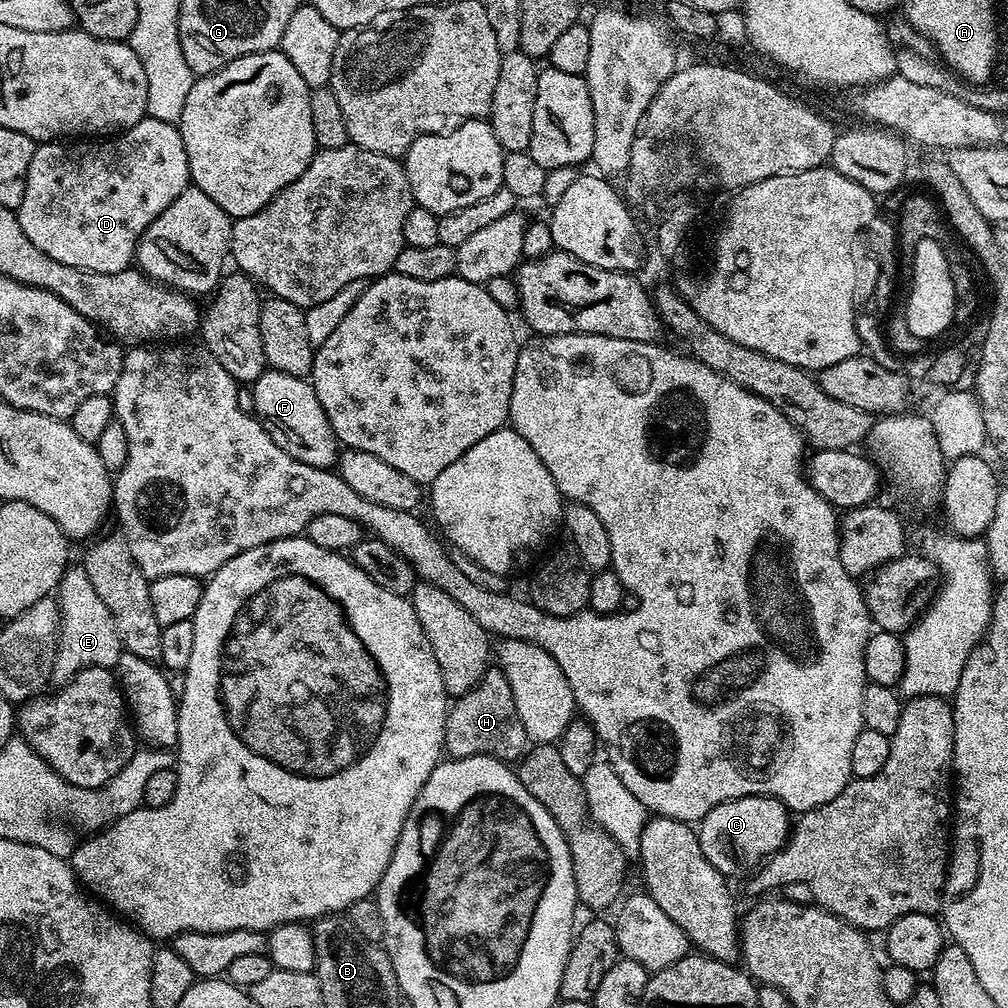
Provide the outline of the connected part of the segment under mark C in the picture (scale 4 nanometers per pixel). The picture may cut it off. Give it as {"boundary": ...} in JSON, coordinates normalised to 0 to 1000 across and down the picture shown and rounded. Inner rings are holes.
{"boundary":[[[737,790],[716,796],[693,814],[692,828],[696,847],[719,870],[741,866],[758,856],[782,834],[784,803],[767,790]],[[742,861],[742,862],[741,862]]]}

